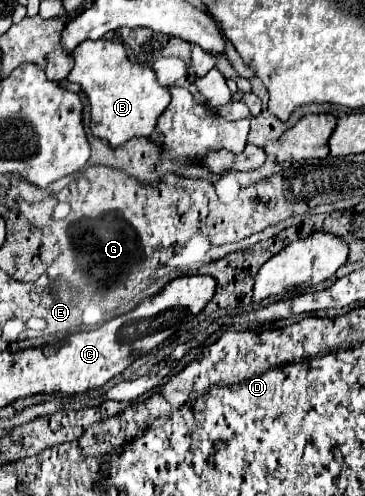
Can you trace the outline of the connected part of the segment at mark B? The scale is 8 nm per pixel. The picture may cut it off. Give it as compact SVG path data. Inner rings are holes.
M85 40L73 52L73 68L67 76L69 82L81 86L89 100L91 134L103 138L117 148L131 138L149 138L155 132L155 120L167 108L171 96L167 88L159 86L155 72L127 60L125 48L117 40Z

